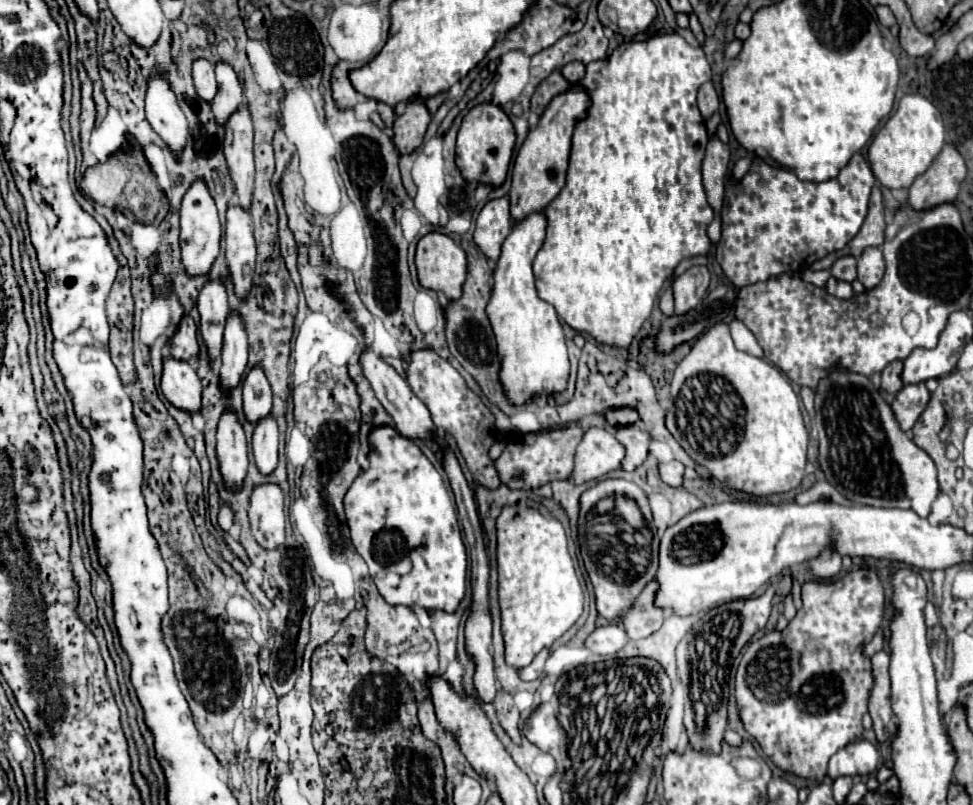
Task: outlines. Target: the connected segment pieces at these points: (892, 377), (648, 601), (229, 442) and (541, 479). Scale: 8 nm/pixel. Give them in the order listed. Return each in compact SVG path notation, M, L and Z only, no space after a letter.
M901 360L889 362L889 364L883 368L883 372L881 372L881 376L883 376L883 382L881 382L881 390L897 394L897 392L903 388L901 372L903 372L903 362L901 362Z
M651 580L643 588L641 596L635 600L633 608L623 618L625 632L631 640L645 638L645 636L653 634L655 630L659 630L659 626L663 626L665 610L659 610L655 606L655 590L659 590L659 582Z
M225 410L217 428L217 456L229 488L239 488L247 474L247 438L235 410Z
M563 426L557 430L535 432L519 436L517 440L509 442L503 454L495 460L495 468L501 476L501 482L509 488L539 488L553 480L565 480L573 474L573 456L577 444L583 440L585 430L581 426Z

